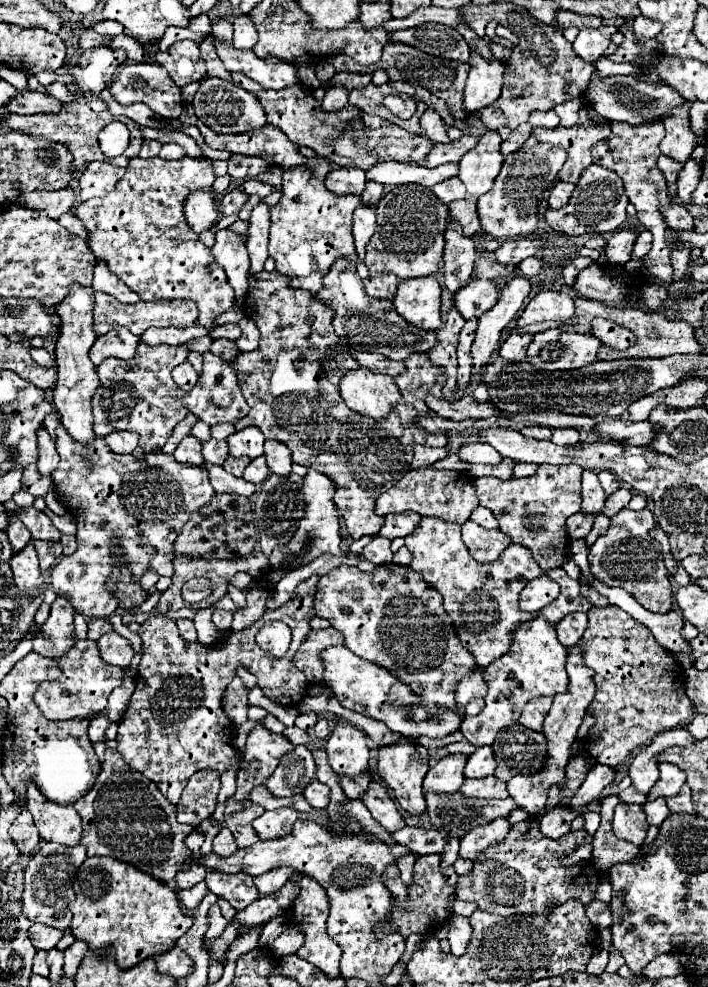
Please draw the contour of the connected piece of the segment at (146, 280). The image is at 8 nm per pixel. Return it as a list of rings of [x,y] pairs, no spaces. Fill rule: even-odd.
[[[135,157],[129,161],[123,179],[117,183],[113,193],[101,199],[89,199],[75,207],[75,215],[83,221],[89,233],[89,249],[97,259],[103,259],[109,269],[125,281],[125,285],[135,291],[141,301],[157,301],[157,299],[173,299],[173,297],[189,297],[199,307],[199,325],[213,325],[215,315],[231,309],[235,303],[235,293],[227,283],[227,275],[221,265],[213,259],[209,247],[199,241],[199,235],[187,225],[183,215],[183,205],[187,197],[195,191],[213,191],[215,173],[209,159],[191,159],[183,157],[179,161],[165,159],[141,159]]]

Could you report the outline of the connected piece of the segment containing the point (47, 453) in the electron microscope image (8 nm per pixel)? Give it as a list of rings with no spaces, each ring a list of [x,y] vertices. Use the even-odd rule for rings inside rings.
[[[45,425],[37,431],[37,439],[39,439],[39,461],[37,461],[39,473],[41,473],[41,475],[51,475],[53,469],[57,469],[59,453],[57,453],[55,441],[53,441],[51,435],[47,433]]]

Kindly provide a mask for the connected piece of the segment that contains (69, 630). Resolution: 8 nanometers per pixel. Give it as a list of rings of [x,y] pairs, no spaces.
[[[57,597],[51,605],[51,615],[47,623],[41,627],[41,635],[33,639],[33,649],[51,659],[59,659],[75,645],[75,629],[73,629],[73,607],[65,597]]]

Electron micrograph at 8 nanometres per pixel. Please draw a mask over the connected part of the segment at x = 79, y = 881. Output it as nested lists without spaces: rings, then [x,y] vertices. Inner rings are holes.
[[[87,857],[77,871],[73,891],[75,901],[69,903],[69,909],[73,913],[69,931],[75,935],[75,939],[85,941],[97,957],[101,957],[101,953],[105,955],[107,949],[113,947],[119,969],[129,969],[149,957],[167,953],[171,947],[175,947],[177,939],[185,935],[193,925],[193,917],[181,913],[181,903],[177,901],[177,895],[169,885],[161,885],[147,873],[141,873],[133,865],[121,863],[113,857]]]

